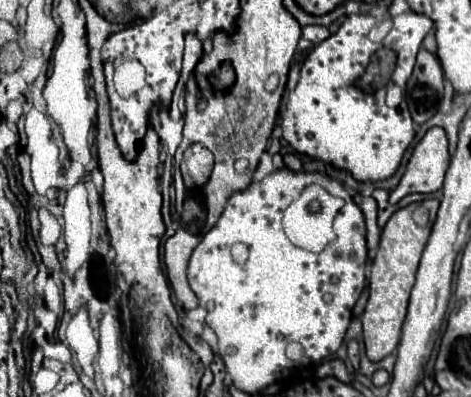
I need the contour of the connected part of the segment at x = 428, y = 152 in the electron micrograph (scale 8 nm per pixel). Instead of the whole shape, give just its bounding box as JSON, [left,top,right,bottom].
[389,127,449,205]

